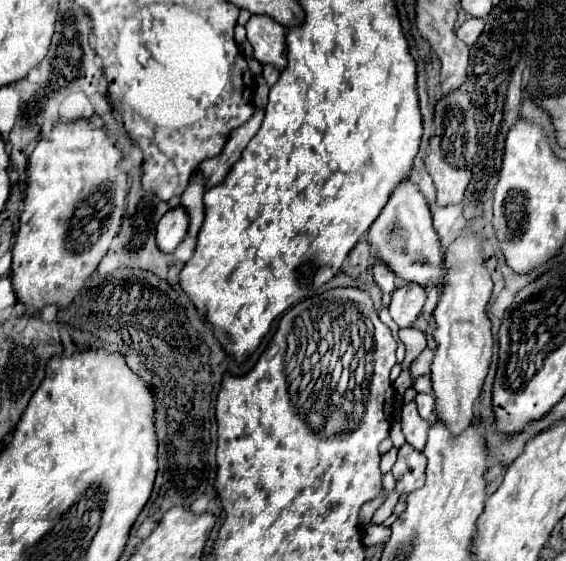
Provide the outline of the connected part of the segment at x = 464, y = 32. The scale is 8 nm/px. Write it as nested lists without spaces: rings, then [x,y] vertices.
[[[469,17],[469,19],[467,19],[467,21],[457,29],[457,37],[459,37],[461,41],[465,41],[467,45],[473,45],[473,43],[477,41],[477,37],[481,35],[483,25],[485,25],[485,21],[483,21],[483,19]]]

